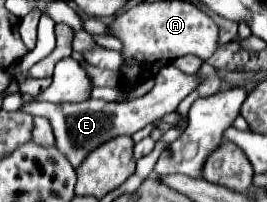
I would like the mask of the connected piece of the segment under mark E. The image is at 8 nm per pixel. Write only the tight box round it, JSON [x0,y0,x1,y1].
[20,65,202,167]

